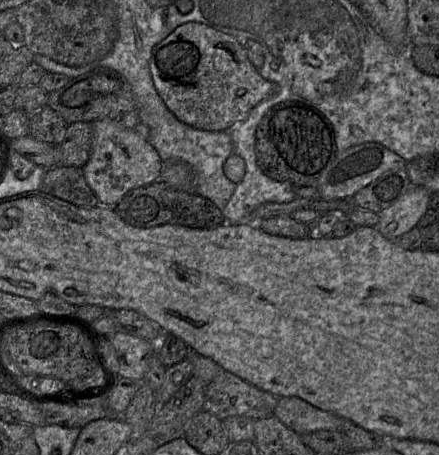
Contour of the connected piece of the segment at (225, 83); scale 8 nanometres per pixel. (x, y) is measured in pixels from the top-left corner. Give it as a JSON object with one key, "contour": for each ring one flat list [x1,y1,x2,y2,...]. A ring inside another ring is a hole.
{"contour":[[187,22,178,26,165,39,154,46,149,61,153,84,167,108,176,116,178,120,200,130,229,131,235,124,239,124,241,121,245,120,257,104,277,93,278,86,274,82,264,79,259,74,258,69,250,62,246,49,243,47,243,41,245,40,239,40,232,35,216,30,206,24,200,22]]}

